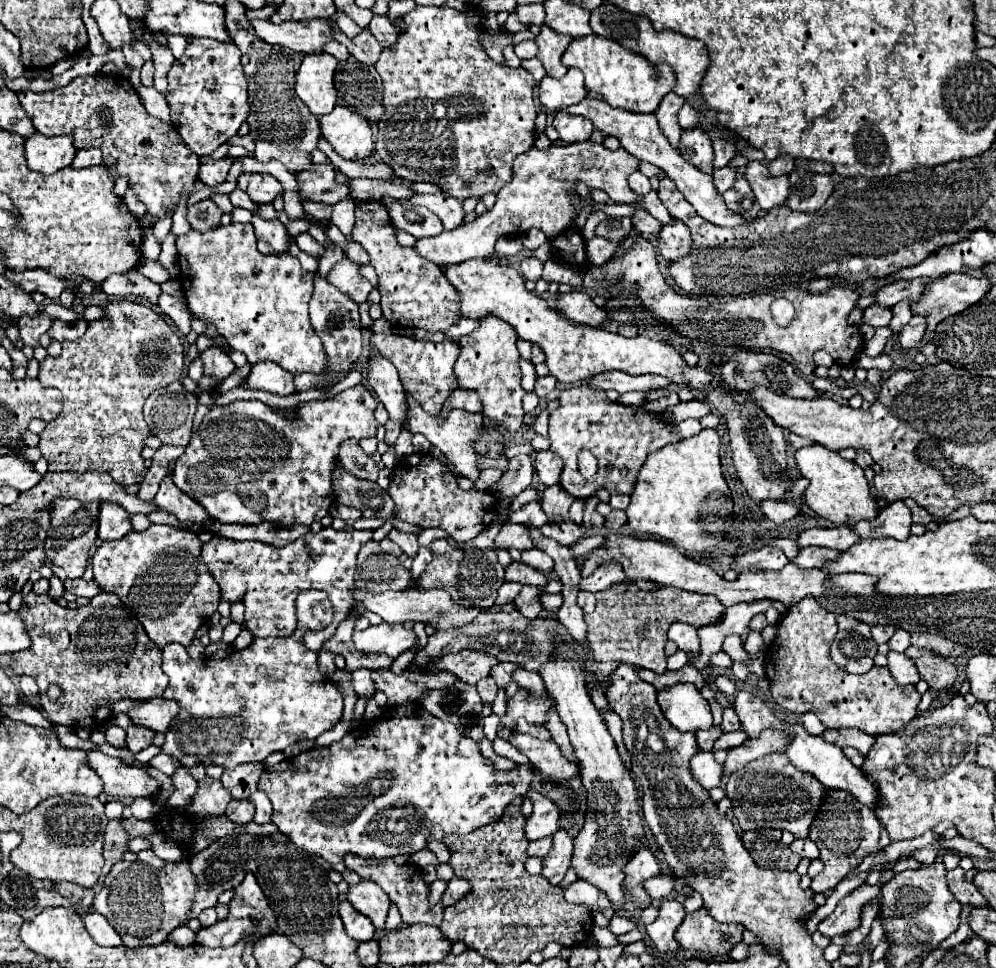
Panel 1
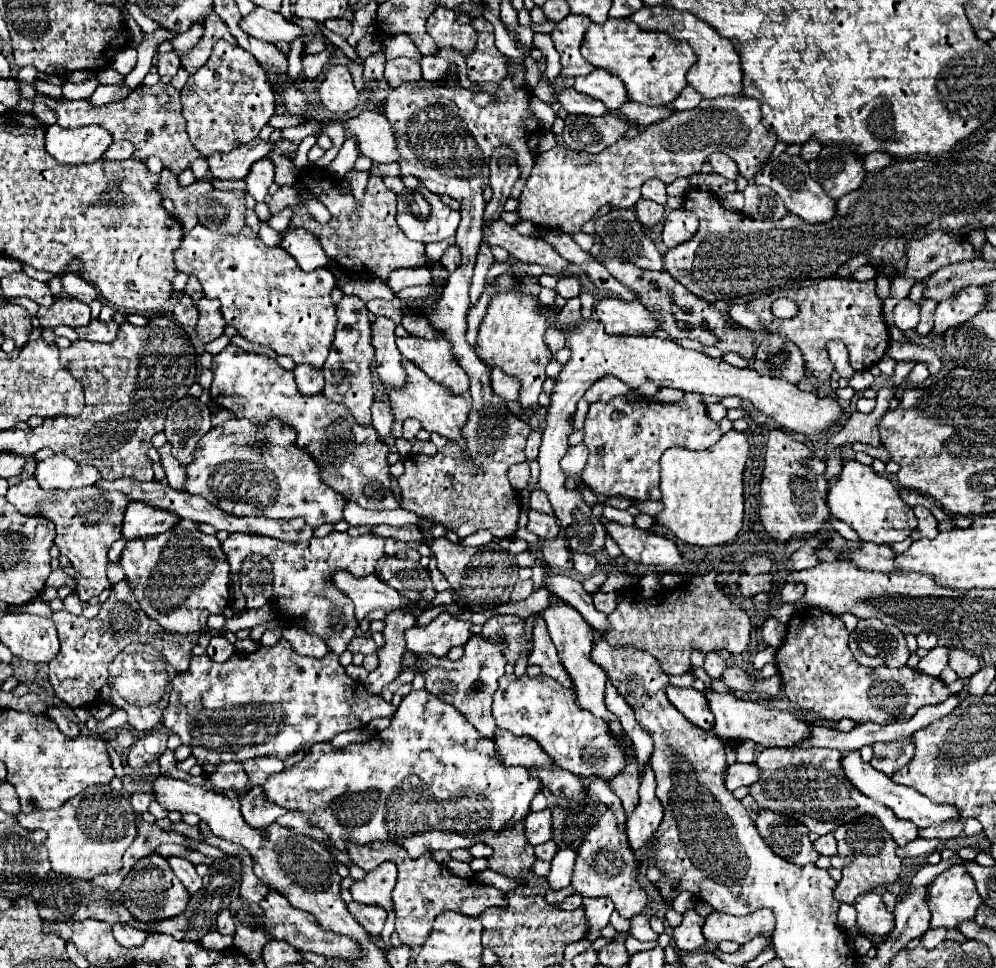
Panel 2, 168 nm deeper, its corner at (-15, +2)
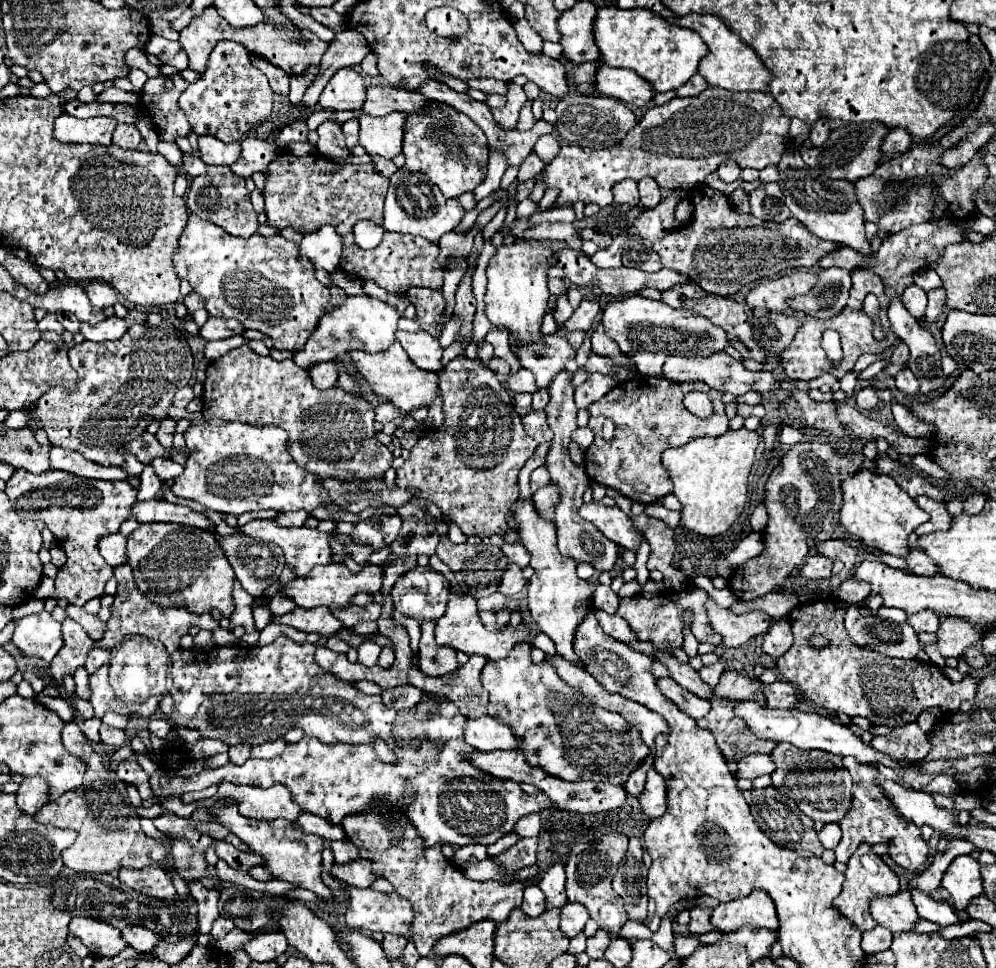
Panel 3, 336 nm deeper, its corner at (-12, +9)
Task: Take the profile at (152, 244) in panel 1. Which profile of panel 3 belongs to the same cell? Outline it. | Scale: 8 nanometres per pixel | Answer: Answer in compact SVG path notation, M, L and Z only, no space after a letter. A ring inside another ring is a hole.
M192 213L180 237L176 273L182 279L188 279L192 289L204 297L208 313L236 317L246 329L258 329L266 333L274 341L276 349L300 351L326 313L326 305L330 305L330 289L316 279L314 265L310 261L300 261L296 253L298 245L294 241L286 241L280 235L262 237L260 233L254 233L248 239L234 237L224 233L224 229L218 225L212 225L210 221L204 221Z

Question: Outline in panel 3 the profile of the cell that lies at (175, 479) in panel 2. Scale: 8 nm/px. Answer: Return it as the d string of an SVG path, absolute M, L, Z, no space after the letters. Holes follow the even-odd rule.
M164 419L162 421L162 425L160 425L160 429L158 429L158 433L156 433L156 439L160 441L160 445L166 449L166 451L170 451L172 449L172 437L174 437L174 419Z

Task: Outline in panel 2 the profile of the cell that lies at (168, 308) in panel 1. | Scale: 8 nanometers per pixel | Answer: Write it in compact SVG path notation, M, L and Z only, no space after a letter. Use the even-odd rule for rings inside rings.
M203 298L195 306L199 310L199 324L197 324L197 336L199 336L199 340L207 344L207 342L223 336L223 330L227 326L227 322L219 314L219 302Z

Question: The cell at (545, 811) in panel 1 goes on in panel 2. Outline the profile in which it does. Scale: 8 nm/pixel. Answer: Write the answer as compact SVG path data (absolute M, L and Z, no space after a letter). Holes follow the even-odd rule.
M541 810L541 812L531 812L525 820L525 838L531 842L531 846L543 844L551 840L553 828L551 828L551 810Z

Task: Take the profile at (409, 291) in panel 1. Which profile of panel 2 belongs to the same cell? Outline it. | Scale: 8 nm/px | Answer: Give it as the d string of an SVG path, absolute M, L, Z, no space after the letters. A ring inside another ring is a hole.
M309 166L307 170L299 172L295 184L281 186L273 194L269 202L269 212L275 216L281 210L291 208L293 216L289 220L289 228L305 228L315 232L327 254L337 262L341 270L361 272L361 268L365 268L385 282L393 270L403 266L421 266L425 260L425 244L411 242L395 222L395 198L395 192L389 190L379 176L369 176L363 202L359 202L353 194L343 194L339 180L327 176L325 168ZM305 194L325 204L325 208L331 212L331 220L327 224L319 224L317 220L313 220L307 210Z

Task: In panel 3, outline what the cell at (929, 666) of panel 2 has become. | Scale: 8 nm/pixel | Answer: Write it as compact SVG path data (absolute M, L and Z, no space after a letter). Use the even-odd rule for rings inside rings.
M956 617L944 619L936 635L938 635L936 645L944 657L958 657L980 639L978 631L972 625L968 625L968 621L960 621Z

